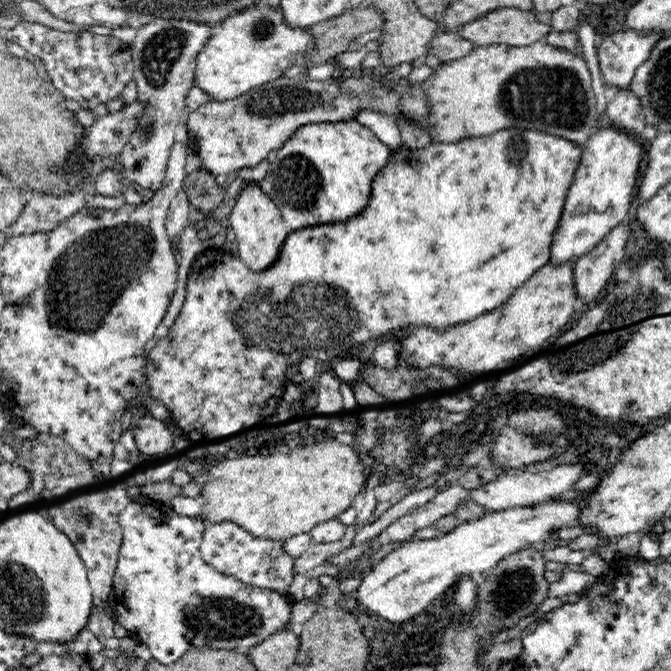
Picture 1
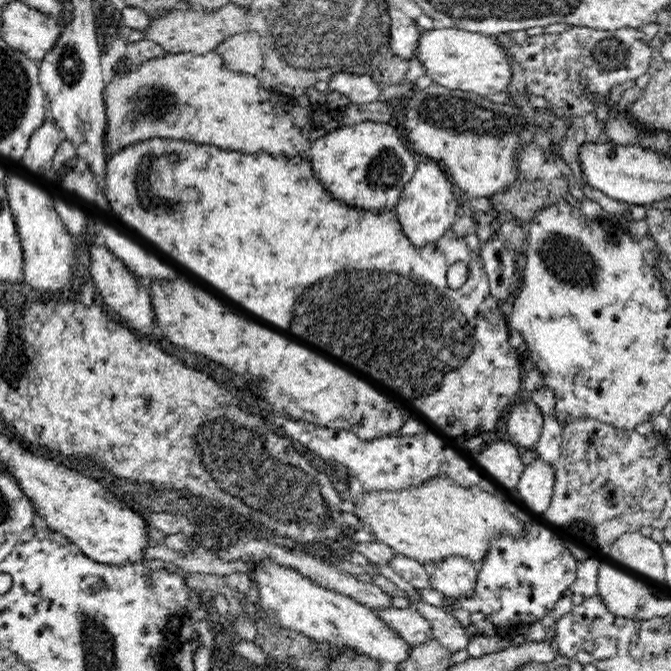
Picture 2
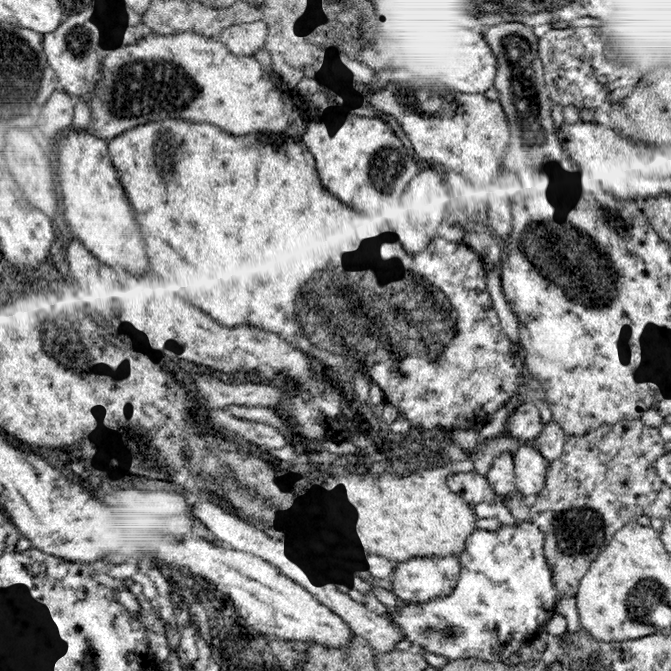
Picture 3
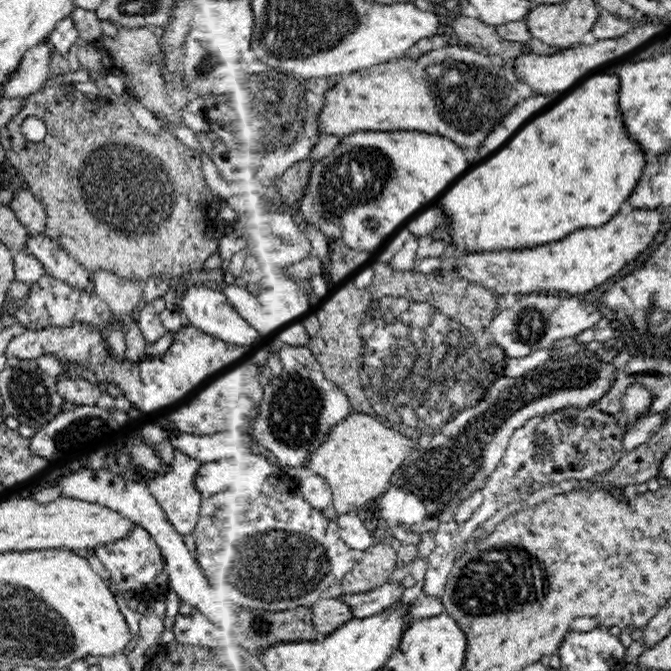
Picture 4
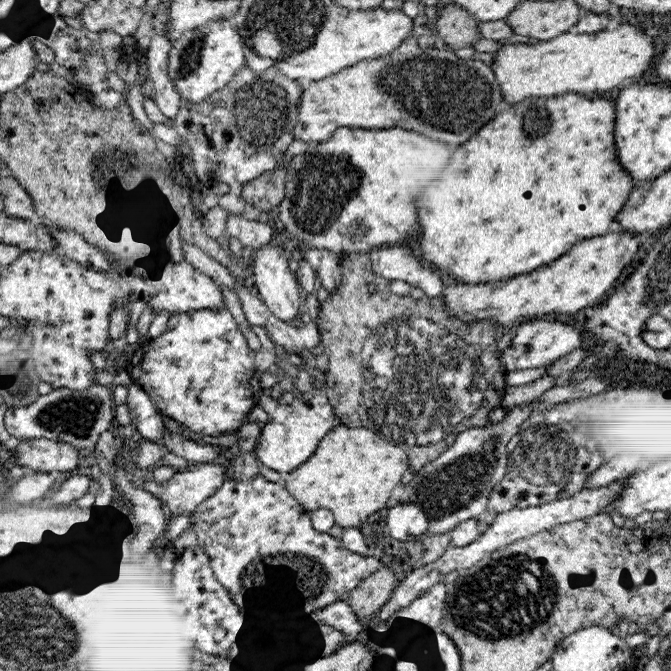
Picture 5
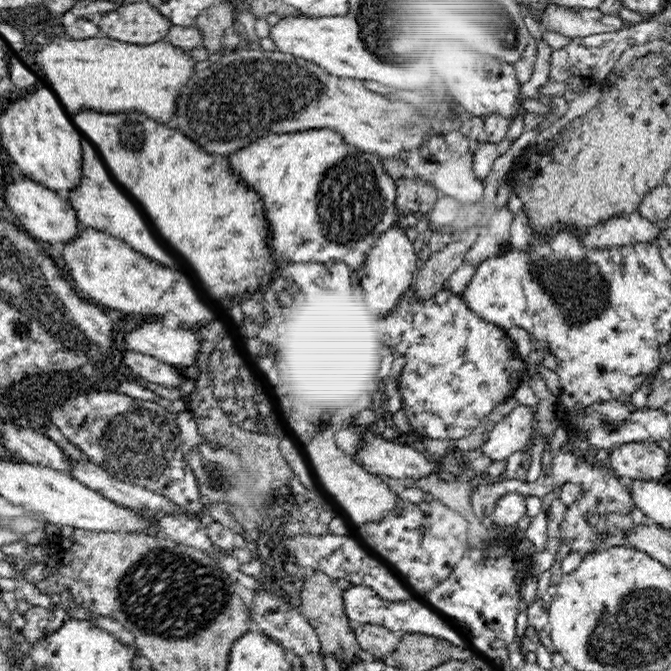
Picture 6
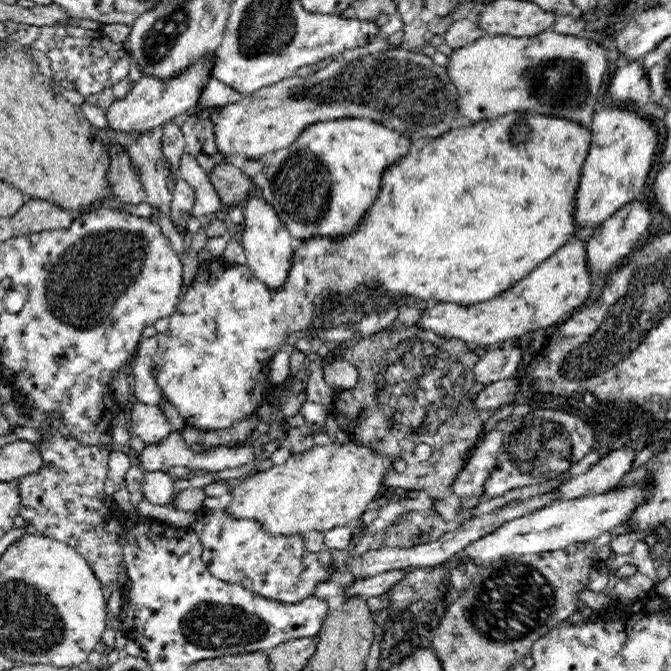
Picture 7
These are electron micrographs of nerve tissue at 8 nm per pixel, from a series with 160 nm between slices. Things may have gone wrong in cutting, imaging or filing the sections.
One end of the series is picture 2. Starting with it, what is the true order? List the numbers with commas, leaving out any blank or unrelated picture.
2, 3, 1, 7, 6, 5, 4

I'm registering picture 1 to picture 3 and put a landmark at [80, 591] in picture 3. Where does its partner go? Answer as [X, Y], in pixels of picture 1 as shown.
[581, 581]

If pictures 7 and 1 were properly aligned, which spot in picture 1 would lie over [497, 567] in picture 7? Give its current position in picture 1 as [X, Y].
[494, 558]

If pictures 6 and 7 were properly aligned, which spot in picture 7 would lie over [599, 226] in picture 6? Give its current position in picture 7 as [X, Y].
[67, 223]

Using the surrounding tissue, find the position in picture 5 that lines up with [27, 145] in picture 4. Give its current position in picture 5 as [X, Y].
[24, 134]

